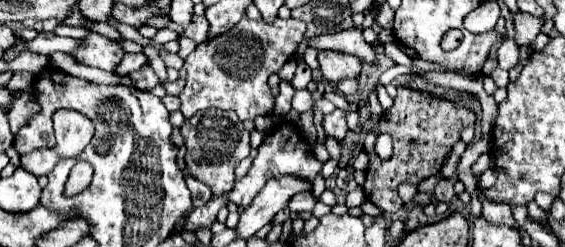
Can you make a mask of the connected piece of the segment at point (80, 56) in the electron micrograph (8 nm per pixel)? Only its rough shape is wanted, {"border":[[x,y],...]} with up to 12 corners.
{"border":[[96,32],[72,52],[80,64],[114,72],[124,56],[118,42]]}

